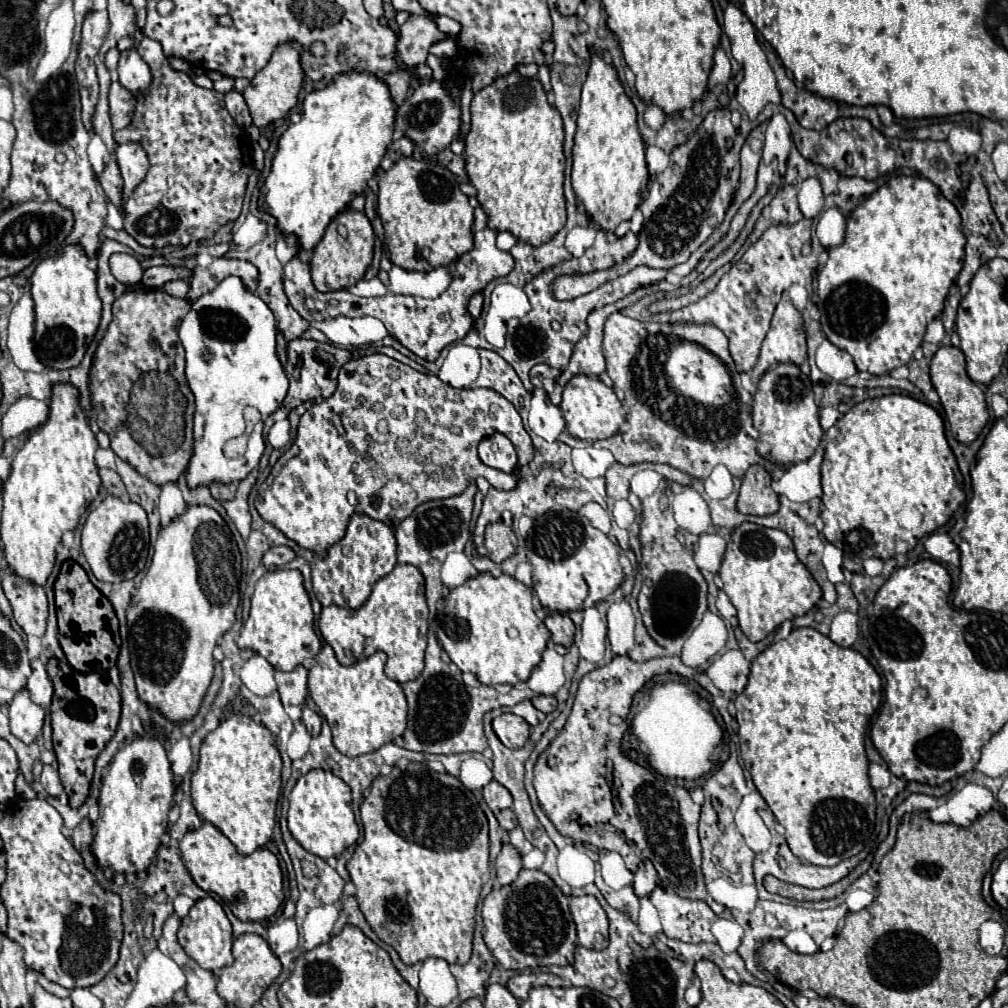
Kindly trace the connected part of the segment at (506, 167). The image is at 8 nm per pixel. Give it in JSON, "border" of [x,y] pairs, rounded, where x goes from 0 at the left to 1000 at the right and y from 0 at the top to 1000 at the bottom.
{"border":[[[509,69],[503,75],[491,77],[487,85],[471,91],[471,99],[467,101],[467,129],[461,137],[461,167],[467,183],[473,187],[473,198],[485,212],[485,224],[489,228],[505,228],[515,238],[527,244],[537,244],[559,226],[559,220],[563,218],[559,194],[559,135],[557,113],[543,101],[539,83],[533,77],[519,77]]]}

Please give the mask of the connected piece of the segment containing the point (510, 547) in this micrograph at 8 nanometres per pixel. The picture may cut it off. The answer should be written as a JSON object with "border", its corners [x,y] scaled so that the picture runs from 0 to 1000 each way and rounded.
{"border":[[[491,518],[491,520],[483,522],[481,544],[483,544],[483,552],[491,560],[497,560],[505,552],[509,552],[513,548],[513,534],[511,534],[509,524],[501,522],[499,518]]]}

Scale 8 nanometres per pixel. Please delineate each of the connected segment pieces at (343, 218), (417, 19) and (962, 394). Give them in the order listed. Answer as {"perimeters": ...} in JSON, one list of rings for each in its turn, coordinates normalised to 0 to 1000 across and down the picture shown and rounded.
{"perimeters":[[[[348,204],[336,210],[328,218],[320,236],[314,240],[309,252],[309,274],[313,286],[316,290],[340,288],[358,278],[370,256],[370,242],[372,242],[372,232],[366,216],[360,210],[354,210]]],[[[408,14],[400,28],[398,28],[398,36],[394,42],[394,58],[396,63],[400,65],[412,65],[412,63],[420,63],[424,60],[426,48],[434,42],[443,40],[445,36],[441,32],[438,32],[432,26],[432,18],[436,14]]],[[[934,343],[926,357],[924,357],[924,379],[928,383],[928,387],[932,389],[936,407],[939,411],[939,417],[943,421],[943,429],[945,433],[953,438],[953,440],[961,440],[965,438],[971,429],[975,427],[975,423],[981,417],[981,407],[977,401],[977,391],[975,387],[959,373],[957,367],[957,353],[951,345],[947,343]]]]}

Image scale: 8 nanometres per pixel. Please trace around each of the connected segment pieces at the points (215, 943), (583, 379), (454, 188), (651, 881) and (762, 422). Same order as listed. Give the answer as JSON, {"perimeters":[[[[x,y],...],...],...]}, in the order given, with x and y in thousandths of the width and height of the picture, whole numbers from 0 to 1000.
{"perimeters":[[[[209,889],[197,891],[191,897],[188,907],[180,913],[176,931],[178,931],[178,937],[182,938],[182,942],[203,962],[217,962],[217,960],[223,960],[231,954],[231,948],[229,948],[229,935],[231,935],[229,915],[223,909],[223,903],[219,901],[219,897],[215,893],[211,893]]],[[[570,371],[559,387],[557,407],[559,407],[559,415],[561,415],[564,431],[574,437],[580,437],[580,438],[604,435],[604,433],[612,431],[620,419],[620,407],[614,399],[614,395],[610,393],[608,385],[600,383],[592,373]]],[[[398,155],[386,169],[376,175],[376,192],[374,192],[374,212],[382,226],[384,248],[388,252],[388,260],[402,268],[426,270],[434,264],[445,264],[453,258],[453,254],[461,252],[469,244],[469,206],[465,196],[457,190],[453,175],[438,163],[430,163],[426,157],[410,157]]],[[[638,853],[630,865],[630,875],[628,875],[628,881],[630,881],[630,887],[634,891],[638,889],[644,889],[654,877],[654,869],[652,869],[652,863],[648,861],[646,855]]],[[[773,361],[771,365],[757,371],[747,391],[747,423],[753,427],[751,448],[773,460],[783,462],[801,456],[813,442],[816,425],[811,413],[813,405],[807,397],[805,377],[795,369],[791,361]]]]}

